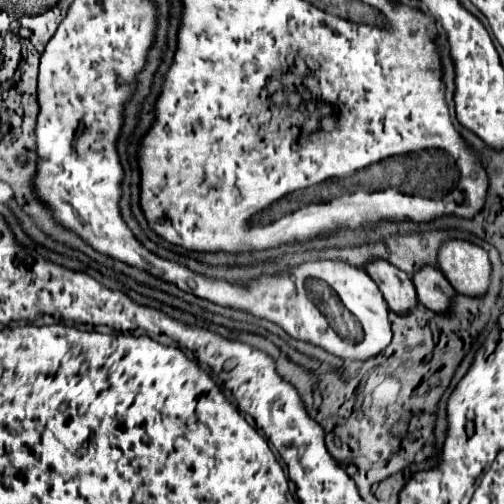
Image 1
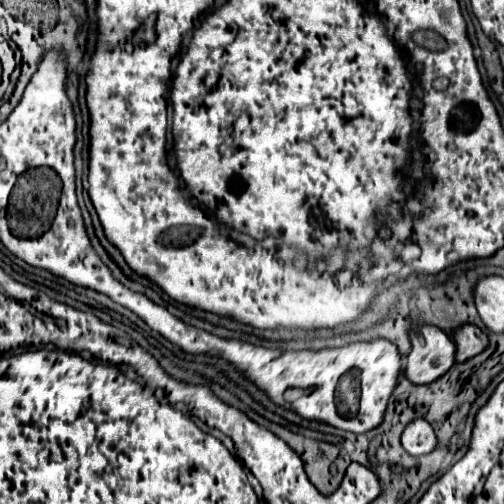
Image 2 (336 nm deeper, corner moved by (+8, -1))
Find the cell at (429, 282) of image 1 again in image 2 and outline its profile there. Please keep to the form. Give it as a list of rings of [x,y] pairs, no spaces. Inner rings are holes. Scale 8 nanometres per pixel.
[[[462,324],[452,332],[452,340],[456,344],[456,362],[464,362],[484,350],[488,344],[486,334],[474,324]]]

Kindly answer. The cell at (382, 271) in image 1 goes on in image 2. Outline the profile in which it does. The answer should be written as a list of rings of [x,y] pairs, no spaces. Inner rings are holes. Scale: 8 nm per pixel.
[[[432,324],[414,326],[410,332],[412,352],[406,356],[406,378],[414,384],[430,384],[454,364],[454,344],[444,330]]]

